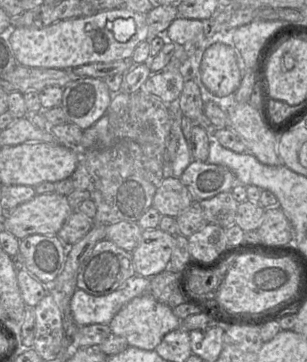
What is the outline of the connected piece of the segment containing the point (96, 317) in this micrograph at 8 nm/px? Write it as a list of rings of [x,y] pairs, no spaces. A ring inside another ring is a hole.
[[[139,275],[125,281],[114,292],[94,296],[77,288],[71,298],[70,308],[74,321],[79,326],[108,325],[113,317],[132,299],[149,292],[151,278]]]

